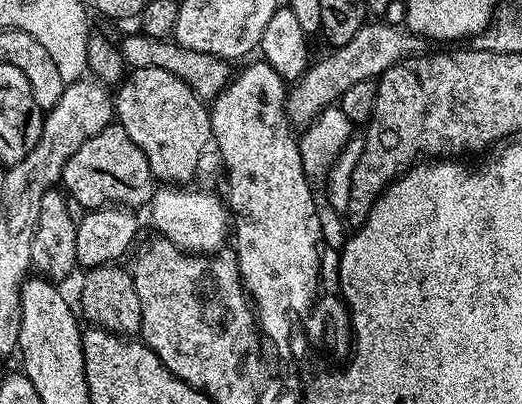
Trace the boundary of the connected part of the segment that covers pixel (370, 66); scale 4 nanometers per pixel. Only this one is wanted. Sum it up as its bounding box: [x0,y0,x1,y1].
[286,21,419,123]

